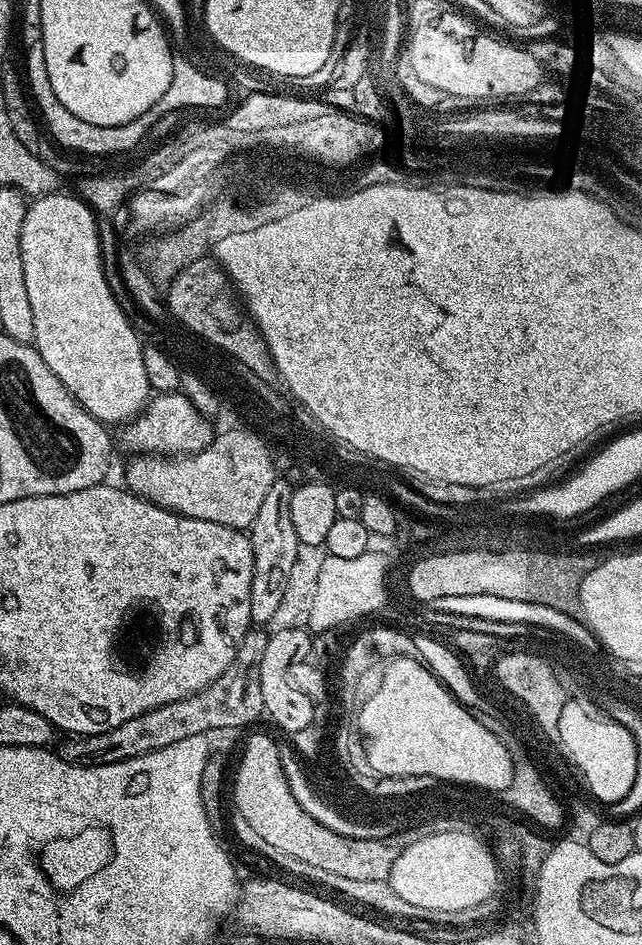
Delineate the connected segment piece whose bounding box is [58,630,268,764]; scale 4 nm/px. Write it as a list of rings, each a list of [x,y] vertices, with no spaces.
[[[249,630],[246,633],[244,641],[240,643],[240,649],[236,651],[236,660],[230,662],[224,673],[202,691],[158,706],[146,714],[138,714],[138,718],[130,718],[130,722],[114,726],[114,730],[106,730],[106,734],[64,738],[60,748],[58,747],[58,754],[71,764],[113,764],[138,758],[142,754],[150,754],[154,750],[162,750],[162,746],[182,742],[182,738],[216,734],[224,730],[220,728],[244,728],[247,724],[254,723],[259,716],[265,715],[260,671],[268,636],[260,632],[263,631]]]

